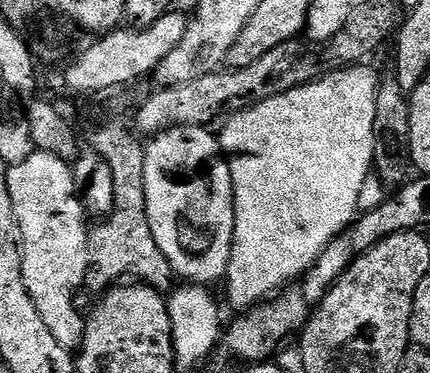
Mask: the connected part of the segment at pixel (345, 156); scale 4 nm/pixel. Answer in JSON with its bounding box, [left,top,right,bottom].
[219,64,380,313]

